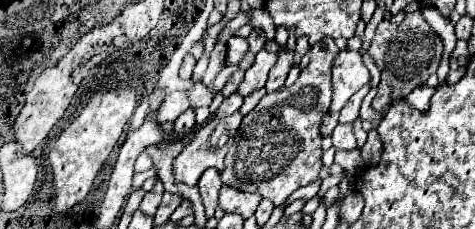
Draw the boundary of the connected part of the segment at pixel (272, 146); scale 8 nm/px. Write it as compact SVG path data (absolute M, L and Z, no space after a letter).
M332 38L316 42L312 46L310 64L300 72L300 78L290 88L268 92L256 108L242 118L234 144L226 154L226 168L220 172L222 184L242 192L256 192L272 200L274 206L280 206L294 190L318 178L322 170L322 138L318 128L332 100L330 70L336 52L338 46Z

